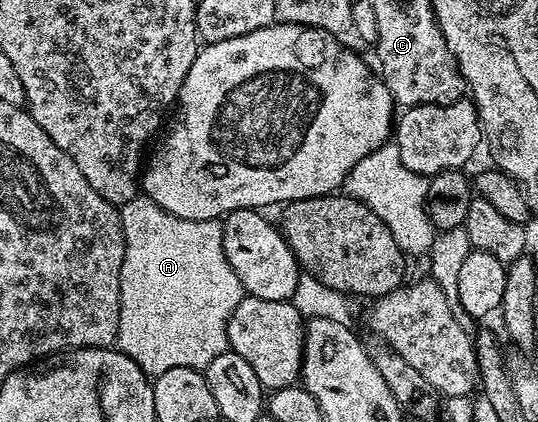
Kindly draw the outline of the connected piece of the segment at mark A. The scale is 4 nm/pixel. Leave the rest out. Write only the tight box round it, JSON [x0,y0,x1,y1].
[116,194,244,378]

